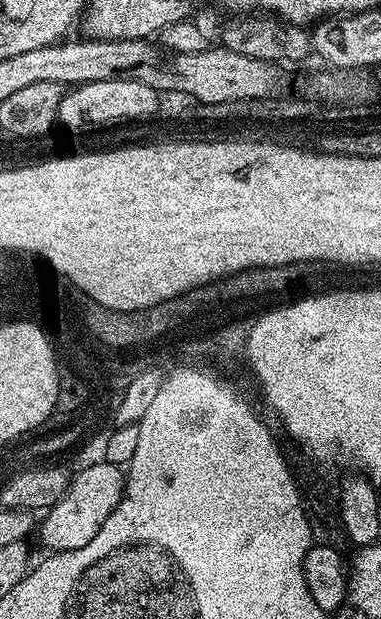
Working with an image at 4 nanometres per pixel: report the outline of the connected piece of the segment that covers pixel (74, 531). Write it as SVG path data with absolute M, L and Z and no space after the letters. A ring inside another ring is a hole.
M98 460L92 466L87 466L78 475L72 477L65 496L57 505L51 507L42 515L43 523L38 523L37 534L51 552L61 550L76 550L85 548L89 540L93 540L95 531L109 520L113 508L117 508L119 501L123 499L125 489L125 474L120 467L111 465L106 460Z

